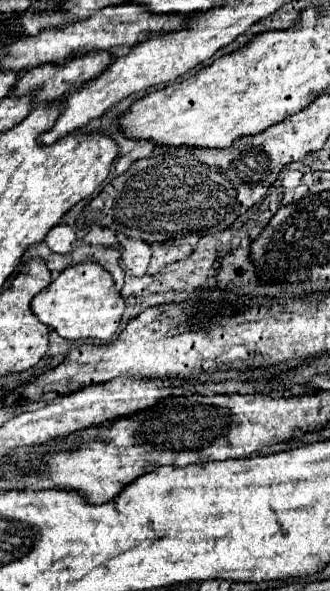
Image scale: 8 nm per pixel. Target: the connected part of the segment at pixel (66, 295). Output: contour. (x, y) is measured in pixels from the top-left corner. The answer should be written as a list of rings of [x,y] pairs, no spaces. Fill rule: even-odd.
[[[77,263],[67,267],[47,289],[33,297],[31,311],[41,319],[41,323],[65,339],[99,339],[105,343],[115,335],[125,303],[113,283],[111,273],[97,263]]]

